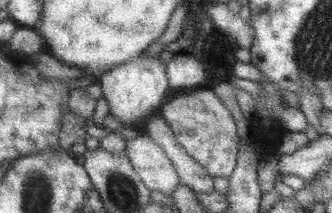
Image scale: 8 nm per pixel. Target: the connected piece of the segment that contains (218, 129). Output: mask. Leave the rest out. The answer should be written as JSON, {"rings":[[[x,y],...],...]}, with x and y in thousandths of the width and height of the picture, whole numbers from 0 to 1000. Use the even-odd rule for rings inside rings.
{"rings":[[[593,418],[581,437],[533,446],[512,484],[494,493],[488,531],[509,563],[542,667],[563,695],[566,718],[593,746],[630,812],[648,831],[693,836],[720,784],[726,653],[714,568],[696,512],[654,455],[636,418]]]}

